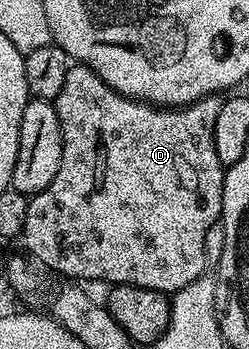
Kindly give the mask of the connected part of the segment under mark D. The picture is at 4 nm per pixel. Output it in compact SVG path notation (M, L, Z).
M73 64L65 76L65 85L61 87L61 92L55 97L54 103L63 133L61 168L57 168L57 176L53 176L51 183L41 193L30 195L29 212L25 212L25 228L21 235L21 242L27 245L26 253L38 265L56 275L64 274L67 277L64 279L67 280L82 280L84 283L107 282L106 284L116 286L140 286L168 296L175 295L179 289L202 277L208 269L206 266L209 261L206 252L206 233L220 221L223 212L225 167L221 160L217 160L217 148L213 144L213 128L217 124L217 115L221 112L224 99L219 94L211 94L208 98L198 98L196 102L190 102L188 106L164 108L137 98L127 98L124 94L109 88L109 84L105 84L105 80L101 80L101 76L97 76L97 72L93 72L88 66Z

